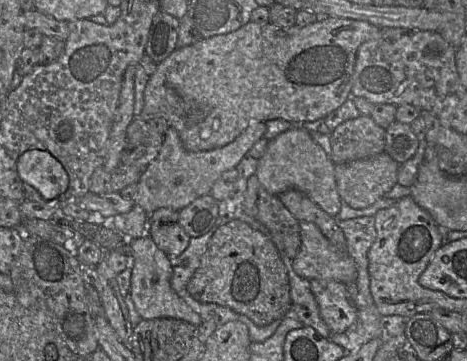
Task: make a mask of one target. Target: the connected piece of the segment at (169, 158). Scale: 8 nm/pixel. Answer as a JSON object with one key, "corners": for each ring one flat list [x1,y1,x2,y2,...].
{"corners":[[254,121,231,143,212,150,193,152,184,148,178,132,169,127,163,137,157,157,143,168,136,183,137,192,133,198,134,204,143,208,149,217,159,208,166,207,179,211,196,198,208,195,222,173,235,168,242,158,249,154,252,146,264,137,266,130,265,122]]}

